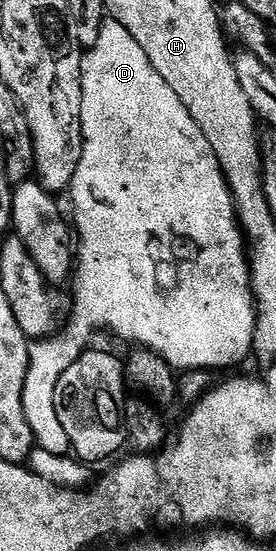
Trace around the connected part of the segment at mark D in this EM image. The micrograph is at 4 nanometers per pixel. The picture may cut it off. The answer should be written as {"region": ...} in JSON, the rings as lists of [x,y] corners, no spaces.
{"region":[[[107,18],[101,24],[99,38],[95,46],[91,46],[84,53],[81,61],[81,89],[83,90],[83,102],[81,103],[81,136],[85,141],[79,158],[79,166],[75,170],[75,178],[71,185],[73,192],[73,220],[75,225],[75,275],[72,277],[71,303],[73,312],[69,315],[69,322],[56,336],[48,340],[38,340],[29,346],[29,369],[23,386],[23,410],[27,414],[27,422],[33,431],[33,439],[36,447],[47,450],[47,454],[70,455],[71,449],[67,430],[63,430],[63,422],[59,422],[55,410],[55,386],[61,375],[67,370],[67,366],[74,364],[81,357],[82,352],[90,347],[89,339],[100,328],[106,328],[114,332],[121,340],[130,340],[133,346],[162,356],[174,370],[181,374],[210,370],[209,368],[233,368],[236,364],[244,362],[248,356],[254,355],[253,339],[255,338],[255,326],[257,325],[257,310],[253,299],[253,287],[249,277],[249,258],[247,245],[237,223],[237,208],[233,205],[233,195],[229,193],[229,187],[225,181],[225,175],[221,172],[219,162],[215,158],[215,150],[211,150],[211,142],[195,126],[195,118],[187,114],[187,106],[179,102],[179,94],[163,82],[163,74],[151,66],[151,58],[143,54],[143,46],[119,26],[119,22]]]}

